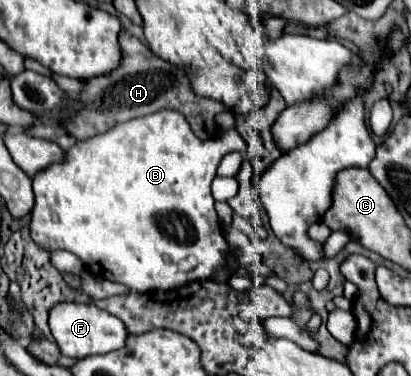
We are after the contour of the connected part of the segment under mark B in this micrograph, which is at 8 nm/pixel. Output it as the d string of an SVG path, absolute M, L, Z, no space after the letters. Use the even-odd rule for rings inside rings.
M159 111L159 113L151 113L147 117L137 117L137 119L125 121L123 125L115 125L115 129L109 129L107 133L101 133L95 137L89 137L89 141L77 141L71 149L65 151L63 161L39 171L33 177L35 207L31 211L31 223L29 223L31 239L49 253L53 253L57 249L73 251L77 257L83 259L83 263L89 267L89 271L95 273L97 277L103 277L109 281L119 281L119 283L123 283L139 293L171 291L171 289L181 287L185 283L191 283L195 279L209 279L219 267L225 265L225 255L227 255L227 241L223 239L223 231L221 231L221 223L219 223L219 217L215 213L215 207L211 207L211 203L215 203L211 197L211 181L215 179L215 169L225 153L229 153L229 151L243 153L245 149L247 149L247 143L239 135L237 129L231 128L222 131L219 137L203 141L203 139L195 137L195 133L191 133L191 125L187 125L187 119L183 117L183 113L175 113L175 111ZM189 259L193 259L193 267L187 265Z

